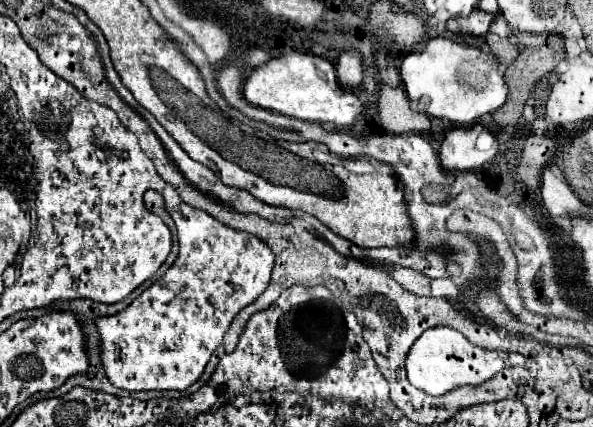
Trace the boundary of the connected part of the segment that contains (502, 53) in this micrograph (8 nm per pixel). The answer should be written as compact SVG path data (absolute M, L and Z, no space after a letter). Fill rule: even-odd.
M492 33L486 35L486 43L488 43L492 55L494 55L502 65L510 65L510 63L518 57L518 53L520 53L520 49L514 47L508 39L502 39L502 37L492 35Z

